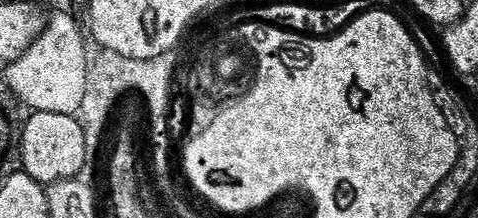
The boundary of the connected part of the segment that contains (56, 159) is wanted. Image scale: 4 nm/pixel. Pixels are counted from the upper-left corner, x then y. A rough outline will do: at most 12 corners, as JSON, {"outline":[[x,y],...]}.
{"outline":[[40,111],[21,133],[24,172],[50,186],[84,174],[90,138]]}

